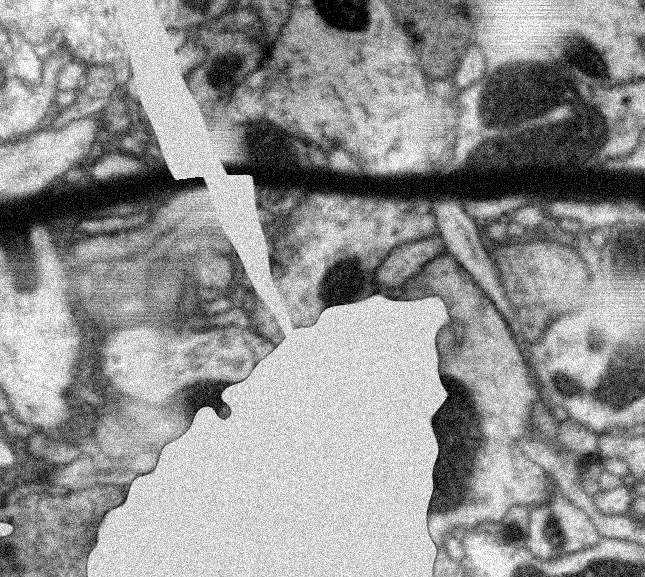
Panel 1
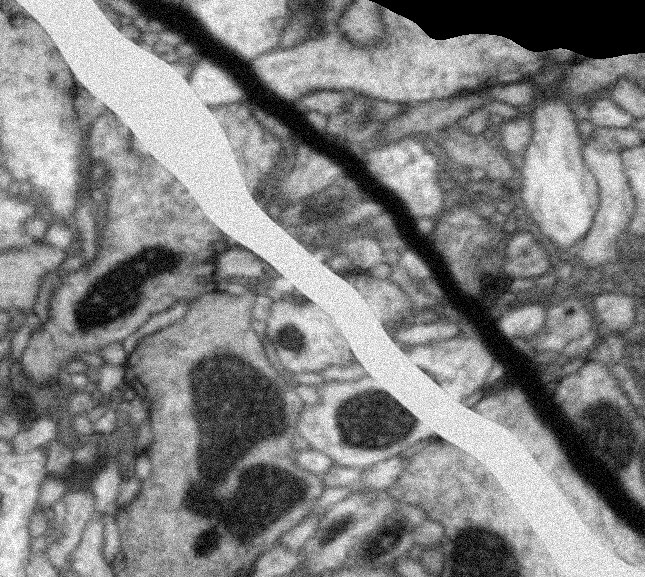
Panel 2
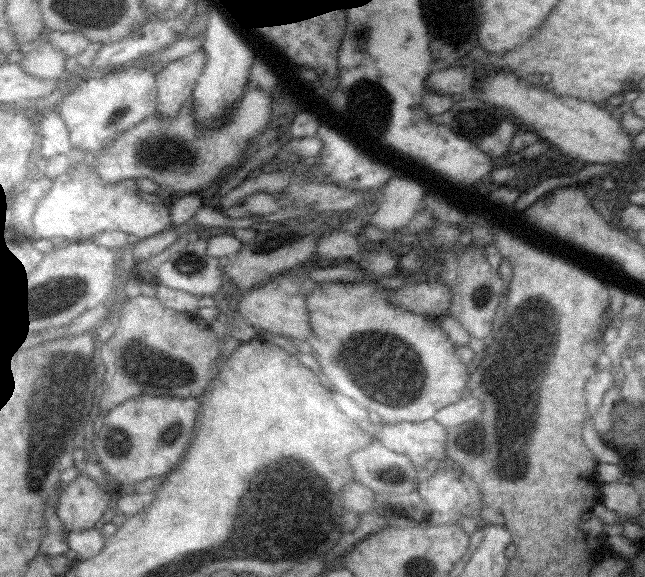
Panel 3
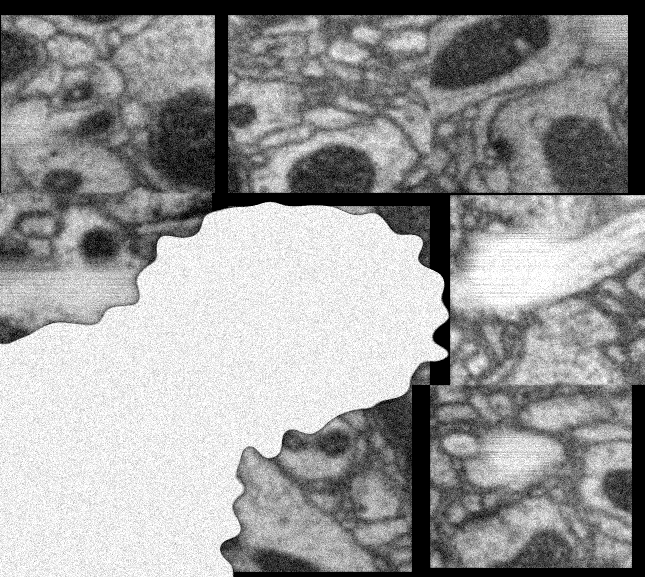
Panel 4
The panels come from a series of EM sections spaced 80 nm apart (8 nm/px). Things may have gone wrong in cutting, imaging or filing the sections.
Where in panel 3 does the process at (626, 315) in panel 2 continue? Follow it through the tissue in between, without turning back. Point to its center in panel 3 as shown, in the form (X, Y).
(156, 244)

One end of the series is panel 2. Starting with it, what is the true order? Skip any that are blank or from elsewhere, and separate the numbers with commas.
2, 4, 3, 1

